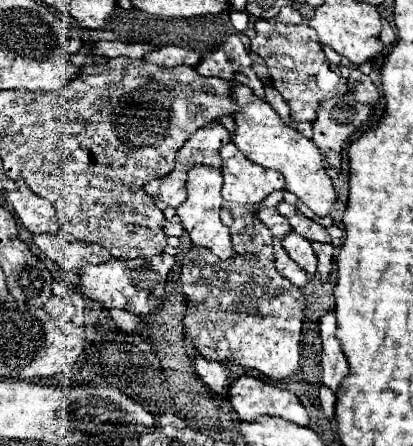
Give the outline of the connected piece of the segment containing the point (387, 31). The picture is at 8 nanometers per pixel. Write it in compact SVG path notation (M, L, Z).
M382 20L382 34L380 34L380 42L384 44L384 48L390 48L394 42L396 42L396 32L392 30L392 26Z

